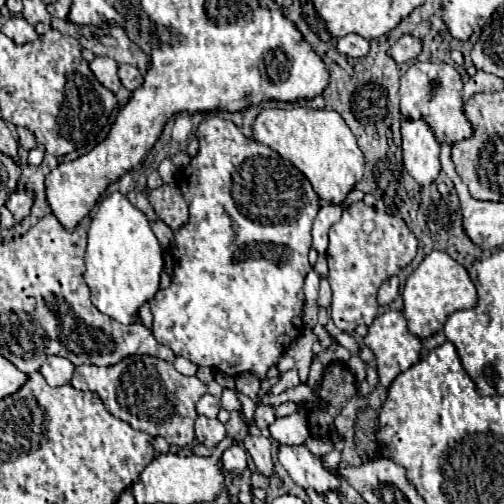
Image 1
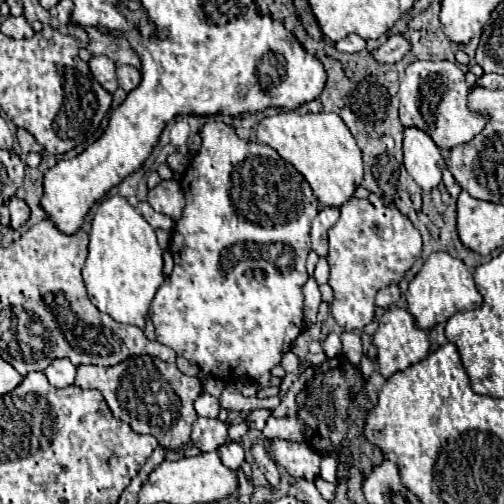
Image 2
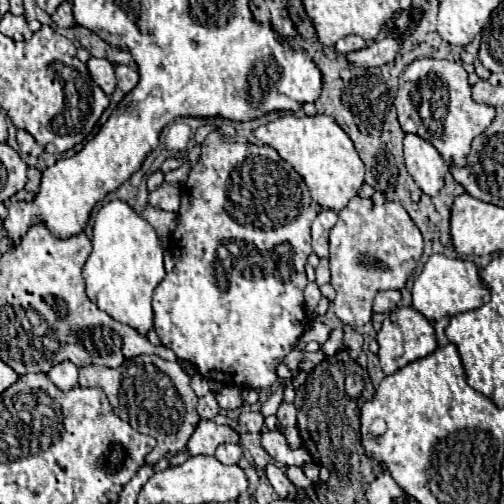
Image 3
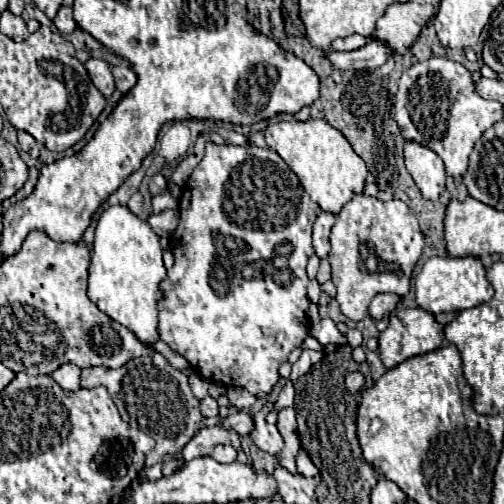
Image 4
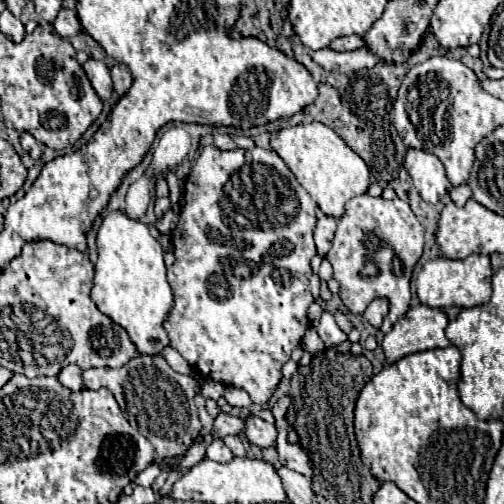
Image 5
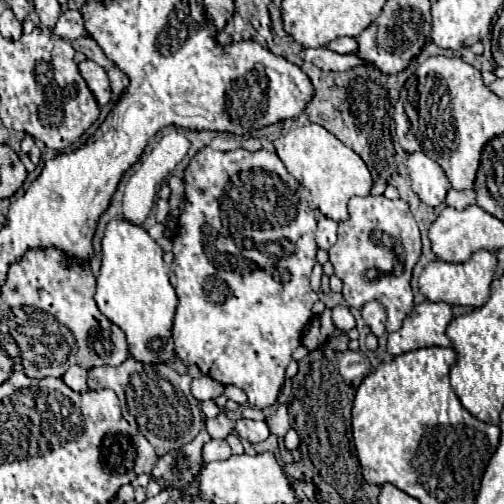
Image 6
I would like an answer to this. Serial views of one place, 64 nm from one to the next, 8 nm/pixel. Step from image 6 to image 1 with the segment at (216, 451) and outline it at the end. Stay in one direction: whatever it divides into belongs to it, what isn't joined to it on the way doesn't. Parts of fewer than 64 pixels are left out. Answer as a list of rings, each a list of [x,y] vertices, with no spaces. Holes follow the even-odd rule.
[[[234,444],[234,446],[230,446],[228,450],[224,450],[224,454],[222,454],[222,464],[224,464],[224,468],[226,468],[228,472],[242,476],[244,470],[248,468],[246,458],[248,458],[248,456],[246,456],[244,446]]]

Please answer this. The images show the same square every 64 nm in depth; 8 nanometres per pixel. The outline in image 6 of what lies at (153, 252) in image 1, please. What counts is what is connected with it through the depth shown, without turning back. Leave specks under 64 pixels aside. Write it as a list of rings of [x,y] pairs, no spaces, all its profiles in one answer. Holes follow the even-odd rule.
[[[124,218],[110,220],[106,224],[104,238],[102,238],[102,266],[96,278],[98,286],[94,294],[100,312],[124,330],[126,340],[130,344],[130,354],[140,362],[152,362],[152,364],[168,362],[170,356],[174,354],[174,342],[170,330],[172,330],[172,318],[178,298],[172,284],[168,282],[170,268],[164,264],[162,254],[164,254],[162,248],[156,244],[156,240],[150,238],[150,234],[142,226],[136,226]]]

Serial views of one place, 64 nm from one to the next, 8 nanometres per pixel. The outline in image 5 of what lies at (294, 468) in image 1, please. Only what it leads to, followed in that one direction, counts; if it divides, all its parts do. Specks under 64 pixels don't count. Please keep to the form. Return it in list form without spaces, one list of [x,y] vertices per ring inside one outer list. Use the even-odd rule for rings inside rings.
[[[248,416],[246,418],[246,428],[242,432],[250,444],[256,444],[260,448],[272,448],[276,446],[276,426],[274,424],[268,424],[264,422],[262,418],[258,416]]]

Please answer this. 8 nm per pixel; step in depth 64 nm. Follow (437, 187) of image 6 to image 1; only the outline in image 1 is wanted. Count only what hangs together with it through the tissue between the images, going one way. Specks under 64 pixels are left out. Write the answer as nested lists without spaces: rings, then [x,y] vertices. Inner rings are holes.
[[[402,120],[404,166],[410,176],[428,186],[440,172],[440,142],[424,120]]]

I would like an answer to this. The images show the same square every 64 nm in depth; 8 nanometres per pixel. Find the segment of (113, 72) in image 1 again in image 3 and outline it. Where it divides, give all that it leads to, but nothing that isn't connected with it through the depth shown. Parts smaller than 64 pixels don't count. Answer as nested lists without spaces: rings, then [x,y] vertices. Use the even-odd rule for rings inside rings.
[[[90,58],[88,70],[92,80],[110,96],[116,90],[116,78],[114,78],[114,66],[106,58]]]

